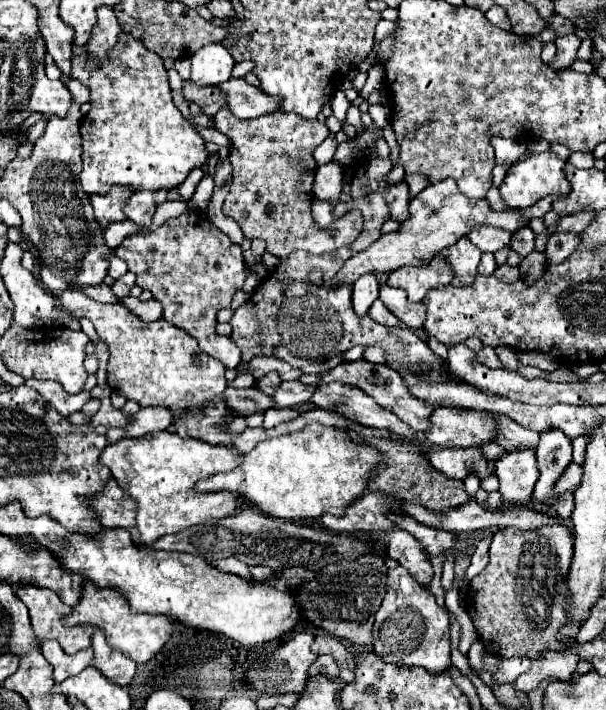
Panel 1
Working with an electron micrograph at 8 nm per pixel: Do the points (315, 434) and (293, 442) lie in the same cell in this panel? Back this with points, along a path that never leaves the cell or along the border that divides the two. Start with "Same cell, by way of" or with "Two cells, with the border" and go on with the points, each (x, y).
Same cell, by way of (303, 436)

